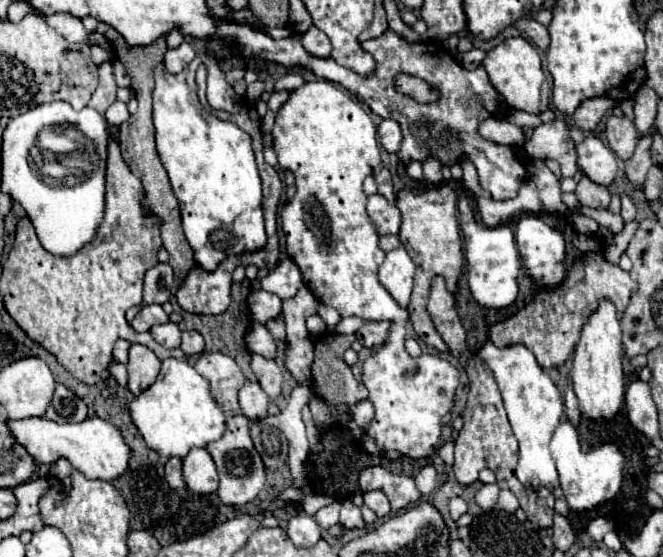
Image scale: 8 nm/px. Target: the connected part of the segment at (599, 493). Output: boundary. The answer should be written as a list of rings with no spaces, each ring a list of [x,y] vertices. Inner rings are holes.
[[[562,420],[552,436],[550,452],[558,471],[560,488],[564,490],[570,510],[590,510],[606,500],[612,500],[619,493],[624,476],[624,456],[618,444],[602,444],[588,454],[580,448],[578,430],[568,420]]]

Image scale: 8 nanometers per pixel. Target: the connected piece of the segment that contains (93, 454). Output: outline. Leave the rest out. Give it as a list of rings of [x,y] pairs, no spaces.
[[[24,418],[24,420],[6,420],[10,434],[20,442],[28,454],[40,464],[52,464],[60,458],[66,458],[76,470],[80,470],[90,480],[114,480],[128,470],[130,448],[126,446],[118,428],[102,418],[86,418],[76,424],[58,424],[48,418]]]

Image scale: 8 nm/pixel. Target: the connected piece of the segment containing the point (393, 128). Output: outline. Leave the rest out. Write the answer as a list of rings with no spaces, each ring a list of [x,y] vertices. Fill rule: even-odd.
[[[382,120],[382,124],[378,126],[378,140],[386,152],[398,152],[402,142],[400,126],[394,120]]]

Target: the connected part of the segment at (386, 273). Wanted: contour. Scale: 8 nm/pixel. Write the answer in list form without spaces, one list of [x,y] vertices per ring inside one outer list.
[[[402,246],[390,250],[384,258],[384,264],[380,266],[380,284],[390,292],[390,296],[402,308],[406,308],[410,302],[414,270],[416,264]]]

